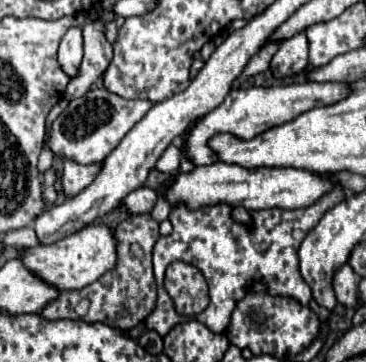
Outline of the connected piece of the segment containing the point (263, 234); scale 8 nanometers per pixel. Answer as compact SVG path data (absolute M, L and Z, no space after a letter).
M337 186L329 194L321 196L315 204L301 208L301 210L279 210L272 208L259 211L251 211L253 230L249 230L243 224L237 224L231 220L232 206L224 204L224 210L215 210L215 206L209 206L209 210L187 210L185 206L177 206L169 214L169 222L173 224L173 232L169 236L161 236L153 250L153 262L155 262L155 280L157 285L157 304L155 310L145 318L147 330L157 330L159 336L165 336L173 326L181 322L181 316L175 312L173 302L169 294L163 288L163 274L167 266L175 260L181 260L185 264L191 264L199 268L209 284L209 306L197 314L197 320L203 322L211 332L221 334L229 318L235 310L235 304L249 292L253 282L267 282L267 288L271 294L281 294L285 298L293 298L303 305L309 304L312 299L312 291L305 280L299 274L299 246L307 232L321 220L321 216L345 200L345 190Z

